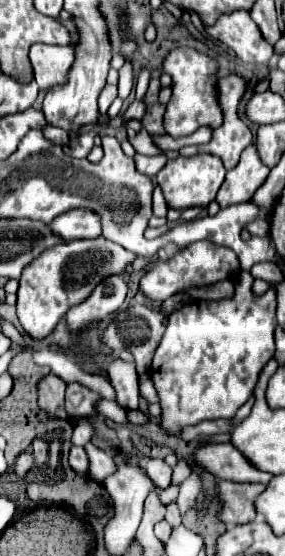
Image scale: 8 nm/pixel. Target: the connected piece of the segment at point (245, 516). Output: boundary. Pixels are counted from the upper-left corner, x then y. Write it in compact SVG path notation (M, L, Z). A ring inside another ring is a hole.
M217 481L219 499L219 521L223 525L243 525L255 521L255 497L265 489L261 483L233 483L233 481Z

